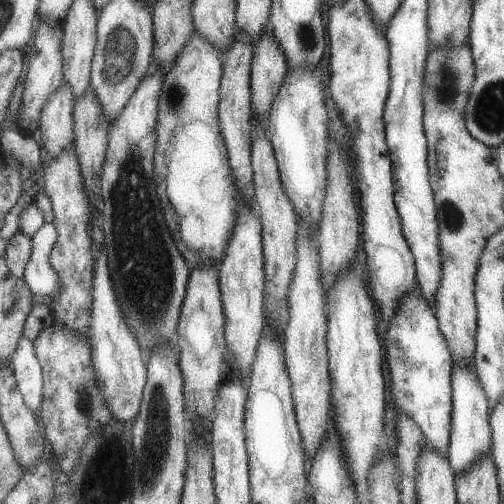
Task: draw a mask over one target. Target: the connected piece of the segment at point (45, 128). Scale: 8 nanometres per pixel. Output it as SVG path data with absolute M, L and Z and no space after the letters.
M62 81L57 90L47 96L39 112L40 138L37 142L52 157L58 156L69 145L73 145L73 104L73 92Z

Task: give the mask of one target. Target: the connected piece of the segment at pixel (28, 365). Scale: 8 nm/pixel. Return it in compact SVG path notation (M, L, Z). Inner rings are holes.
M20 337L20 344L13 355L10 368L16 378L16 386L23 396L25 405L35 410L41 405L42 370L35 356L31 341Z

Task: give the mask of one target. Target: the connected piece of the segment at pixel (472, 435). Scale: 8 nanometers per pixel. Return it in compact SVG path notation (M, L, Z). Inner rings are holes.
M452 364L451 366L451 428L449 430L449 444L446 448L446 460L453 474L469 470L475 460L481 460L491 450L491 436L489 429L489 404L487 396L477 380L474 366L471 364Z

